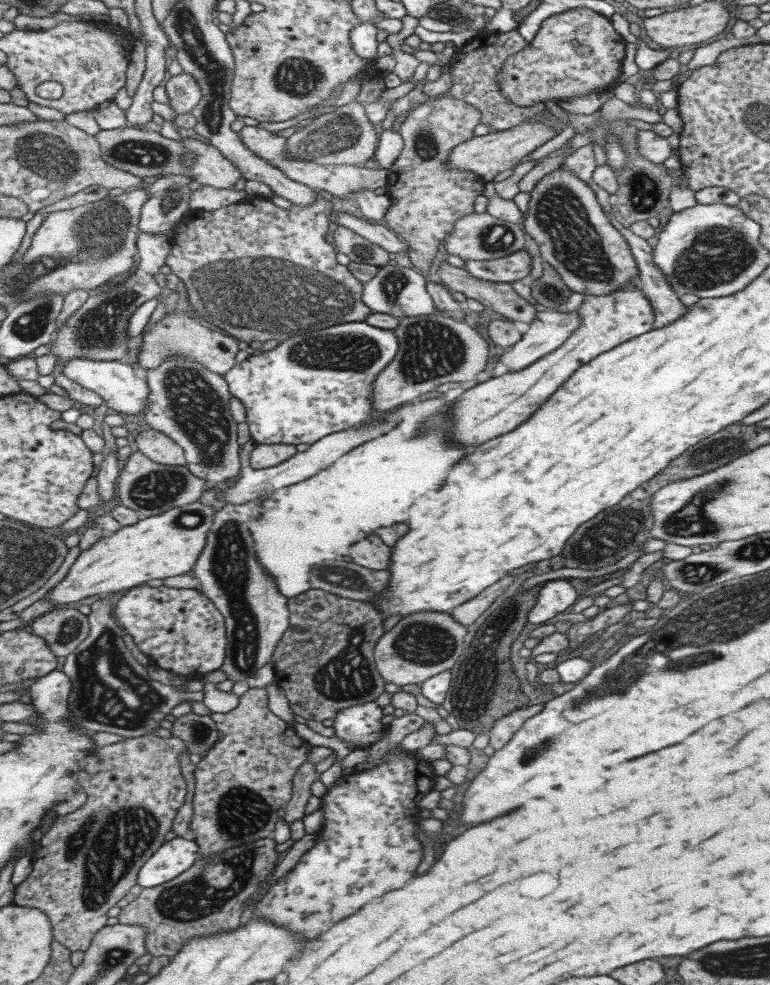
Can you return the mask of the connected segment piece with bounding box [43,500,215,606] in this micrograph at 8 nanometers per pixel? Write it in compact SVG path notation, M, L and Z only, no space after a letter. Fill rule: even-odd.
M197 500L107 533L104 539L98 539L89 549L80 553L62 582L56 584L43 598L54 605L67 606L90 596L107 597L140 587L149 580L189 574L207 543L207 534L214 517L215 510Z

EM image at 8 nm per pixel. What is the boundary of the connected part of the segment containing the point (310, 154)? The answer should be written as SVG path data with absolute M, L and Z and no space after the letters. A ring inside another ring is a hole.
M352 102L336 112L315 118L308 126L288 138L288 157L318 164L361 164L375 156L378 132L365 114L365 109Z

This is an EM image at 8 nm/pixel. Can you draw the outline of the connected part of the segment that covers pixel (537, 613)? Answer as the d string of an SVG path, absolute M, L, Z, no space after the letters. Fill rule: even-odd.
M553 579L542 586L536 604L529 610L528 623L542 626L547 620L574 605L580 597L567 579Z

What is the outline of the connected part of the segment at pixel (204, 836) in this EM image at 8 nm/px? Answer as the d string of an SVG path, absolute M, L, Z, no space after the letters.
M249 688L245 694L239 697L239 703L236 705L234 710L227 713L211 713L212 720L216 722L219 730L219 742L211 748L210 751L207 751L207 755L200 760L195 768L195 794L193 797L193 807L194 812L192 815L192 821L190 823L190 830L194 831L192 837L196 837L194 840L198 843L199 846L199 857L209 858L209 856L214 856L219 854L224 850L229 848L234 848L235 846L244 846L249 842L254 842L260 840L261 838L271 837L271 833L275 829L277 822L280 817L277 815L278 810L283 808L285 804L290 800L292 796L292 779L296 769L301 765L307 762L309 755L309 750L311 745L306 741L302 740L298 735L294 726L288 722L284 722L281 718L278 718L268 706L268 696L265 688Z

